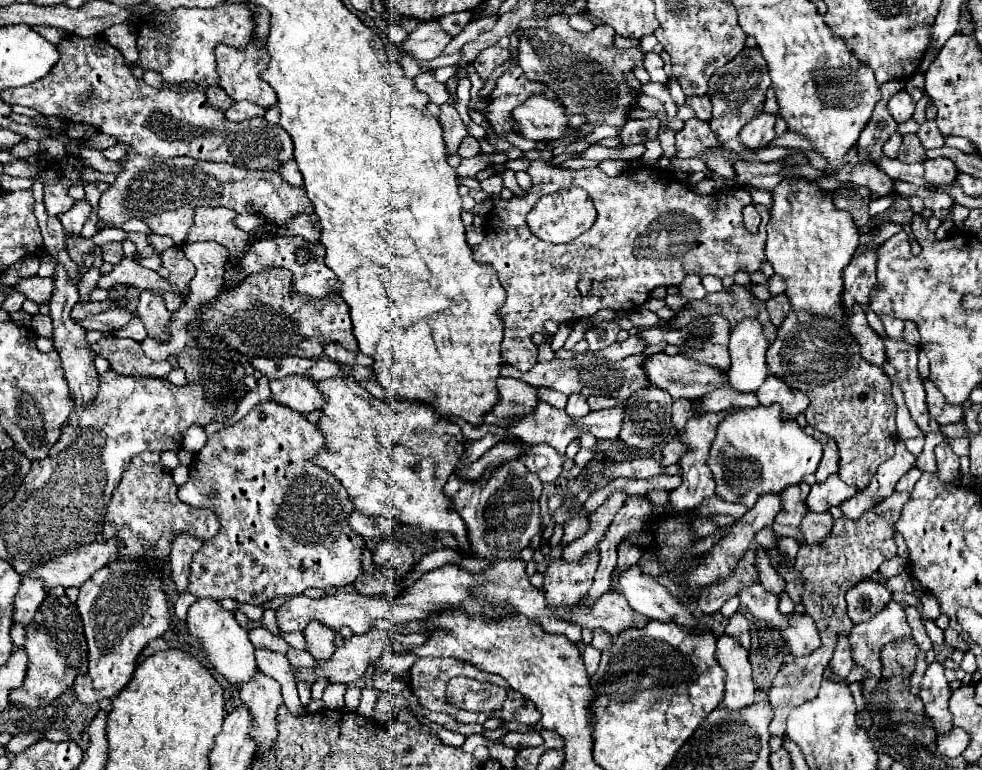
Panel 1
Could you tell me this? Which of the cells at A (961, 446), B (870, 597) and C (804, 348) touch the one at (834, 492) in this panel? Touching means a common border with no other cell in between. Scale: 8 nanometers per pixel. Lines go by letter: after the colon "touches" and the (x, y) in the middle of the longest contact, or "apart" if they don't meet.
A: apart
B: apart
C: touches (847, 483)

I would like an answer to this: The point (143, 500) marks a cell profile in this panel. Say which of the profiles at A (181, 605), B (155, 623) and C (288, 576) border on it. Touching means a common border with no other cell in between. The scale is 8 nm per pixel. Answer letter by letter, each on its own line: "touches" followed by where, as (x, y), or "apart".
A: apart
B: touches (140, 558)
C: touches (202, 507)

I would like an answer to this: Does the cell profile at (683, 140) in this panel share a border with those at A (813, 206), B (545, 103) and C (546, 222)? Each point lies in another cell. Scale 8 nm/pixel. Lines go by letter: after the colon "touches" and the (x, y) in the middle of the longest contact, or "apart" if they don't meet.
A: apart
B: apart
C: apart

